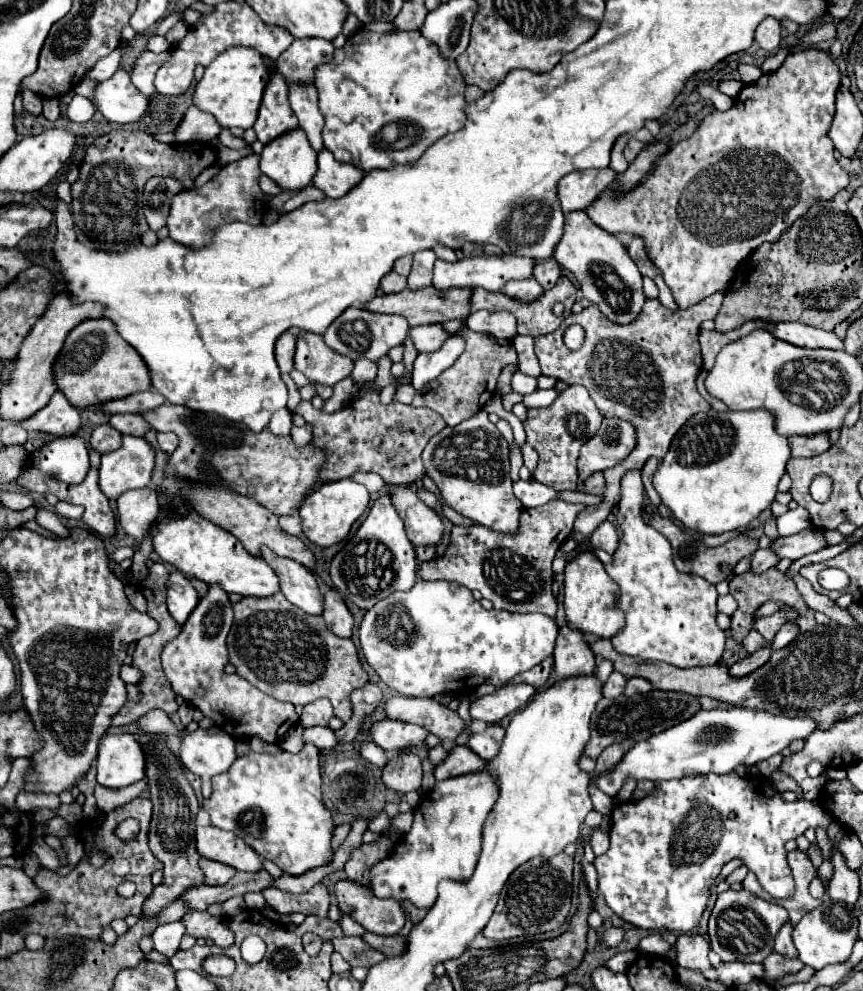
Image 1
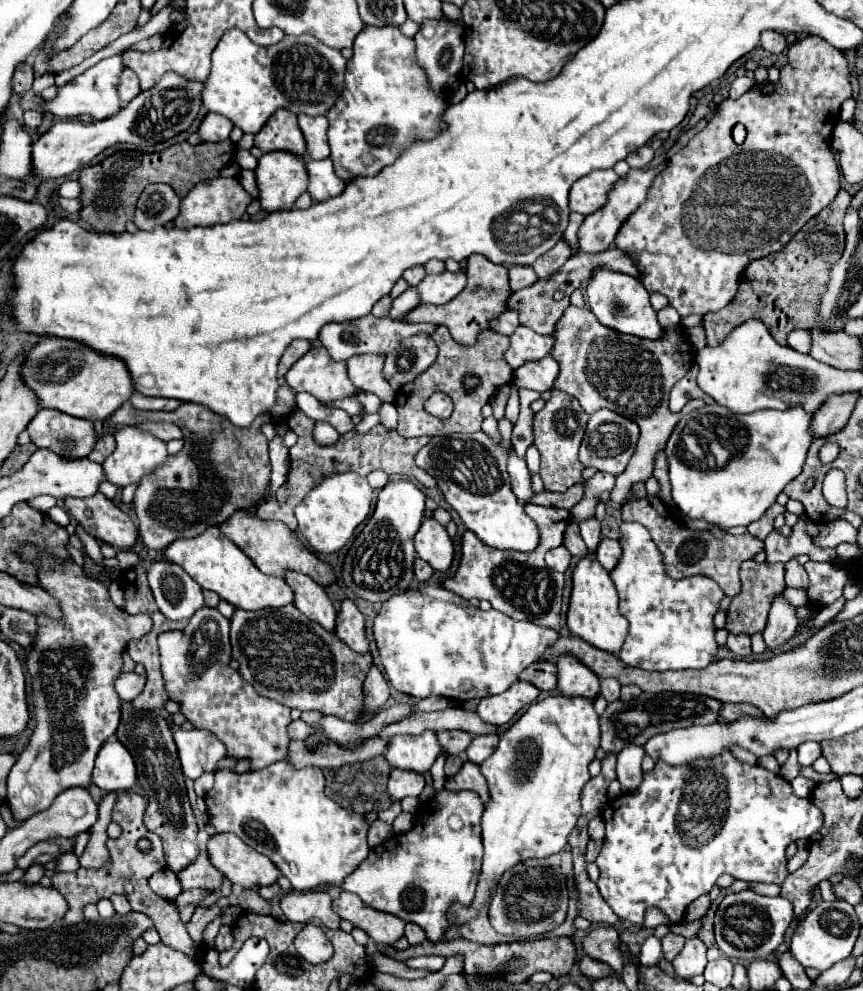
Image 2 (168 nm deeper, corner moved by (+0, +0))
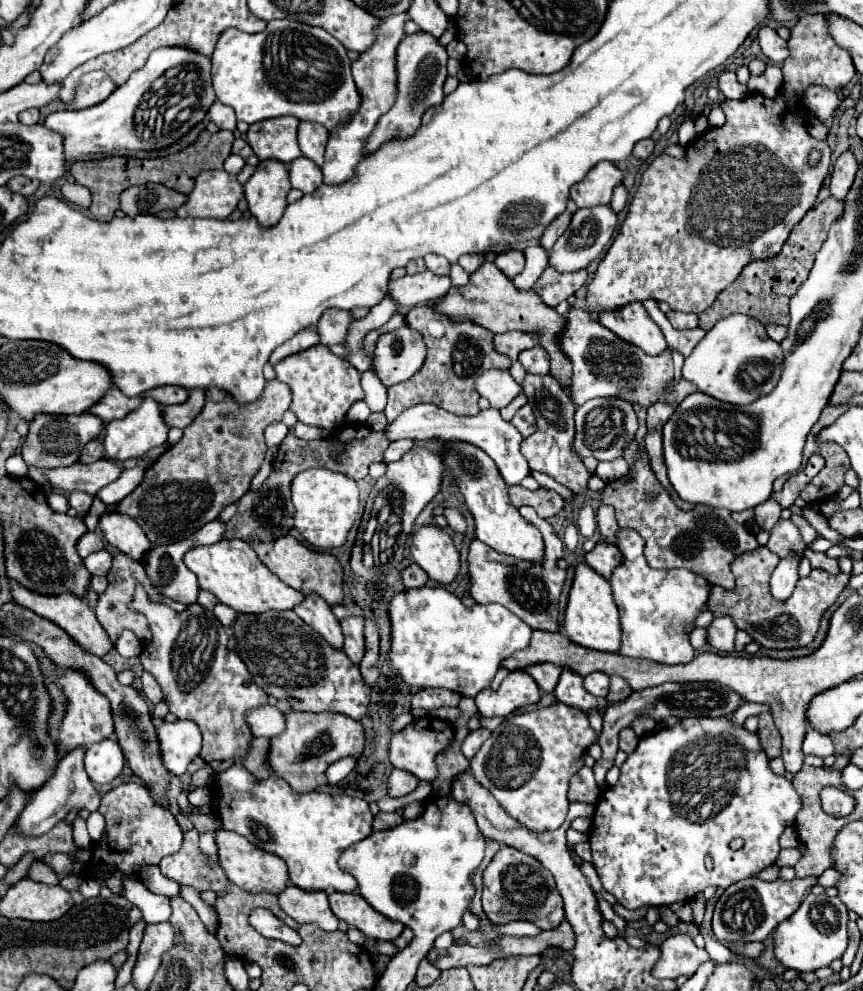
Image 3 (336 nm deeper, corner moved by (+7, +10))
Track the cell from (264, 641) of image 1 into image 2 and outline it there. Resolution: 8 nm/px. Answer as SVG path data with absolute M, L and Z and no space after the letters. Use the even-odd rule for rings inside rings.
M294 604L282 608L262 608L262 610L242 610L236 608L232 614L232 658L240 664L240 674L254 690L266 698L272 698L288 708L298 710L320 710L322 714L338 716L340 720L354 722L362 710L362 682L372 666L370 652L354 652L334 632L326 632L320 624L308 620Z

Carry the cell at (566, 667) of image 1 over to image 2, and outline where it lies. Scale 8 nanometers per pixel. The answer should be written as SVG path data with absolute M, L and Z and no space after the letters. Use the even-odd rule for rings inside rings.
M562 654L556 660L558 666L558 686L566 696L594 698L600 690L600 678L586 668L576 656Z

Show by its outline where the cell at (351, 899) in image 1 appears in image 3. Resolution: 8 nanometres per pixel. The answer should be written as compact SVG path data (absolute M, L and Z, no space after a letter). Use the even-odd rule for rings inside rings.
M329 894L331 910L339 920L345 920L349 926L361 930L367 938L373 940L395 940L403 932L403 924L391 922L389 918L383 918L377 910L373 910L363 896L359 894Z

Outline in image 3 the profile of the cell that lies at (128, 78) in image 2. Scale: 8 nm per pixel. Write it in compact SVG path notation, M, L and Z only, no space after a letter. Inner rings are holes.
M87 72L79 78L73 102L65 104L65 108L67 110L83 110L83 108L95 106L95 104L103 102L113 90L115 90L115 84L107 78L107 74Z

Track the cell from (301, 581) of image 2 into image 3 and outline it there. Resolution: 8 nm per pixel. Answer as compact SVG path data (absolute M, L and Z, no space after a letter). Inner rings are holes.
M317 594L305 596L305 600L295 608L295 614L307 622L315 632L319 632L327 644L331 644L335 650L343 650L343 634L341 634L341 624L333 616L331 606L323 602Z

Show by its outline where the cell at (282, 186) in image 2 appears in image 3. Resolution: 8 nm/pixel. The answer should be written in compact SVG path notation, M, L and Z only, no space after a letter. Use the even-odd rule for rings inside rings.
M267 160L263 164L257 166L255 174L245 184L245 198L259 226L271 228L281 220L287 208L291 184L287 182L287 168L281 162Z

